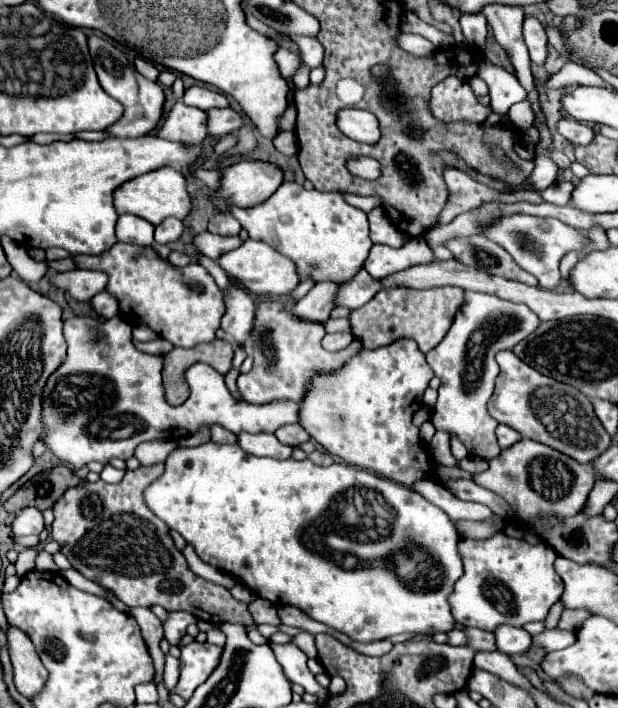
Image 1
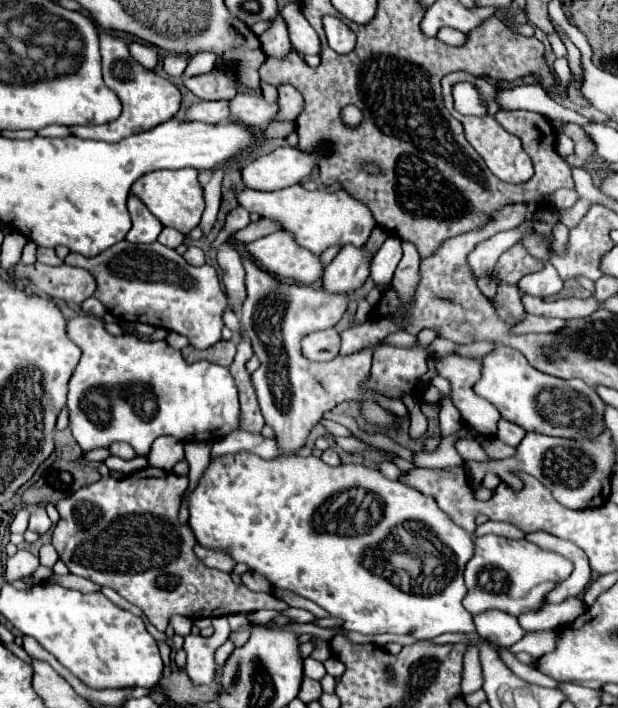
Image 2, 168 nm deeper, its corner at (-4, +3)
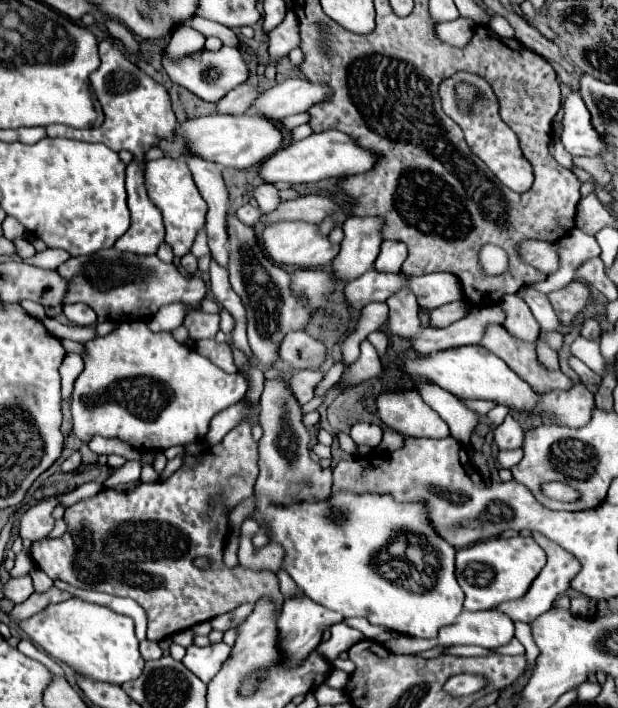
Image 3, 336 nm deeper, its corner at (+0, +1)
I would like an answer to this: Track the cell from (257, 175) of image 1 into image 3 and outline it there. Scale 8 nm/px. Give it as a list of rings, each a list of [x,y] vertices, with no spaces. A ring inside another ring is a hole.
[[[322,131],[322,133],[312,133],[302,141],[294,141],[286,149],[280,149],[274,155],[270,155],[270,159],[266,159],[260,167],[260,177],[266,183],[276,183],[276,181],[314,183],[330,177],[342,179],[342,177],[366,173],[376,165],[374,161],[378,161],[378,157],[374,157],[370,149],[360,147],[350,135],[340,131]]]

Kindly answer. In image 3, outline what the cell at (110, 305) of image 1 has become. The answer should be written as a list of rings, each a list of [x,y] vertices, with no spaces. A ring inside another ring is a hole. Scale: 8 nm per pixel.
[[[74,303],[64,307],[64,315],[72,325],[80,325],[80,327],[90,327],[96,323],[96,313],[82,303]]]

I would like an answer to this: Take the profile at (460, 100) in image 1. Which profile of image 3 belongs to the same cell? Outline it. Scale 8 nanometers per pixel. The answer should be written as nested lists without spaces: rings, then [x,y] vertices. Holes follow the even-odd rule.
[[[456,73],[454,77],[446,79],[446,81],[440,85],[440,99],[442,99],[442,109],[444,109],[444,113],[446,113],[450,119],[454,119],[454,121],[460,125],[460,129],[464,131],[464,139],[466,139],[470,151],[472,151],[476,157],[480,157],[480,159],[488,165],[488,169],[490,169],[506,187],[510,187],[512,191],[518,191],[518,193],[528,191],[530,185],[532,185],[532,181],[534,181],[532,165],[530,165],[528,159],[522,155],[516,135],[514,135],[510,129],[506,129],[506,125],[502,125],[502,119],[498,117],[496,97],[494,97],[490,85],[488,85],[482,77],[478,77],[478,75]],[[460,81],[474,85],[474,87],[482,93],[482,97],[474,101],[470,113],[462,113],[460,107],[458,107],[458,101],[456,101],[456,85],[458,85]]]

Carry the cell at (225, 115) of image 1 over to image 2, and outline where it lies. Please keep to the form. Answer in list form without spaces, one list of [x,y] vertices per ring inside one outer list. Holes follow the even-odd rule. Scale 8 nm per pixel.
[[[238,93],[234,99],[228,101],[230,119],[234,123],[246,127],[262,127],[266,125],[278,111],[278,105],[270,105],[258,93]]]

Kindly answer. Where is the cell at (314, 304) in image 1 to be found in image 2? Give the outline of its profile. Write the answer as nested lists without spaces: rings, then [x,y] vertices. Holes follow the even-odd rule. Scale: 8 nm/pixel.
[[[346,245],[324,269],[320,287],[332,295],[352,293],[364,285],[364,281],[368,279],[368,269],[370,269],[370,257],[366,249]]]

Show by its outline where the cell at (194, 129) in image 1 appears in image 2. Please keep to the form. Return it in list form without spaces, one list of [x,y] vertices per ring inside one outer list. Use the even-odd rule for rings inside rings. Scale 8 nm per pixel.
[[[202,101],[194,103],[186,109],[184,121],[202,121],[202,123],[222,123],[228,119],[230,111],[226,107],[228,101]]]

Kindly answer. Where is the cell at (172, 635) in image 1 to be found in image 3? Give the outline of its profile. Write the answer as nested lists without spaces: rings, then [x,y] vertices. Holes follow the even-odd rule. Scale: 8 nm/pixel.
[[[214,643],[210,647],[188,647],[182,663],[204,683],[210,683],[220,671],[222,663],[230,657],[232,647],[226,643]]]

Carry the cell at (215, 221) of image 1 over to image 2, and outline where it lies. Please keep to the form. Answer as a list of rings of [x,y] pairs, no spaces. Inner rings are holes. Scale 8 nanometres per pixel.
[[[244,207],[232,209],[232,211],[226,215],[224,227],[220,229],[220,233],[218,233],[214,243],[212,243],[212,247],[218,249],[225,241],[228,241],[228,239],[234,235],[234,231],[244,229],[248,223],[250,223],[250,213],[248,213]]]

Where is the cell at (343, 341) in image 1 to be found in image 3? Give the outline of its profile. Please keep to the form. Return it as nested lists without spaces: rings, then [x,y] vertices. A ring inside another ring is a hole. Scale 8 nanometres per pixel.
[[[292,331],[282,339],[278,355],[290,367],[300,371],[308,367],[320,367],[326,357],[326,347],[304,331]]]

